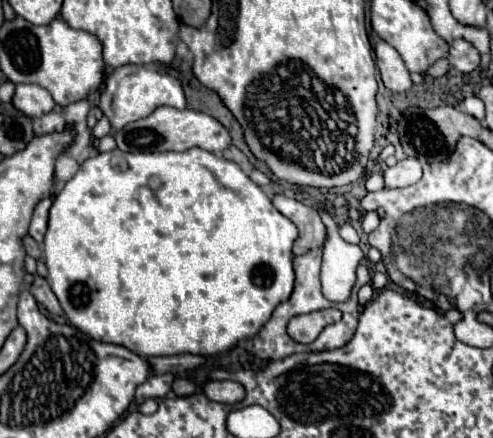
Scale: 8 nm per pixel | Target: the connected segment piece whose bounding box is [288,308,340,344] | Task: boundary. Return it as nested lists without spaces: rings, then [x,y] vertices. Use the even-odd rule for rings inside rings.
[[[326,308],[326,310],[328,310],[328,316],[316,316],[316,318],[308,318],[310,314],[294,316],[288,322],[288,336],[302,344],[314,342],[328,324],[334,324],[340,318],[340,312],[336,308]]]

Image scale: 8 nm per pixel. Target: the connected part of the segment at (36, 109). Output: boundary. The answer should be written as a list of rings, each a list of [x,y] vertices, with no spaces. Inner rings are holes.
[[[18,84],[12,104],[30,118],[40,118],[52,112],[56,106],[50,92],[46,92],[46,88],[38,84]]]

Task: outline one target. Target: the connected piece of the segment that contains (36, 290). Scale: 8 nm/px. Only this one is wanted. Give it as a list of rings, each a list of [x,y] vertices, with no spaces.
[[[34,276],[34,280],[32,280],[32,294],[34,294],[34,298],[36,298],[36,302],[40,302],[50,314],[56,314],[56,316],[62,316],[62,308],[60,308],[60,304],[58,304],[58,298],[54,296],[54,292],[50,290],[50,286],[48,286],[48,282],[46,282],[46,278],[42,278],[42,276]]]

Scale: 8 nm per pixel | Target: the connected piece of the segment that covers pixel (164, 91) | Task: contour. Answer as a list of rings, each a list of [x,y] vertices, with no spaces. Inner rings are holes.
[[[126,64],[108,74],[106,90],[100,96],[100,110],[108,116],[114,130],[122,130],[126,124],[150,116],[160,106],[186,108],[186,98],[180,80],[172,78],[165,71],[160,72],[160,68],[156,69],[156,64],[150,64],[149,67]]]

